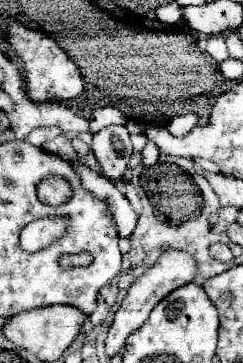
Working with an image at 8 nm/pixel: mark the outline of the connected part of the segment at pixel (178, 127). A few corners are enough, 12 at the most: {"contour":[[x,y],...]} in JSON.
{"contour":[[196,113],[172,117],[168,131],[184,137],[198,123]]}

